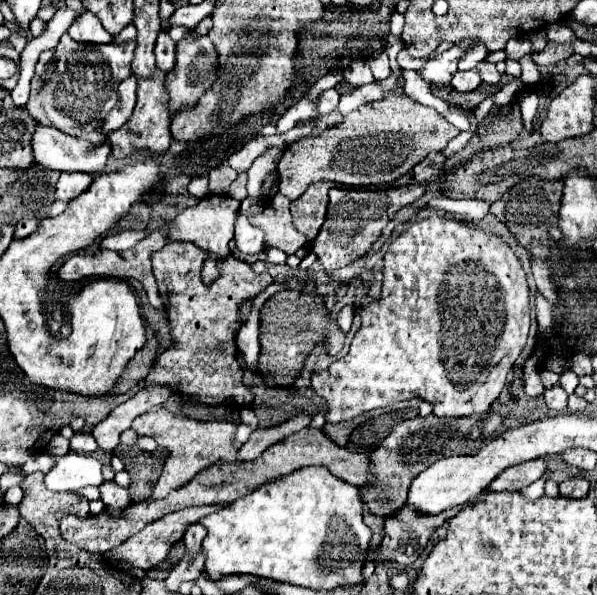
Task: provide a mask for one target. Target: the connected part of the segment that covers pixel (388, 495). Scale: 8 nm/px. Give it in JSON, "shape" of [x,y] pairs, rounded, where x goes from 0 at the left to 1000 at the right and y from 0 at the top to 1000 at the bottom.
{"shape":[[[817,694],[811,701],[784,701],[784,704],[737,704],[727,697],[717,701],[697,701],[687,708],[663,711],[657,718],[657,728],[643,738],[643,745],[623,761],[620,778],[623,778],[623,812],[600,818],[603,822],[603,839],[610,849],[626,845],[626,842],[650,842],[650,869],[670,859],[680,849],[683,822],[690,805],[720,785],[727,775],[754,765],[787,765],[801,758],[817,731],[834,724],[841,718],[841,694]]]}

